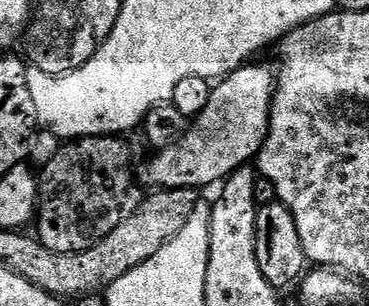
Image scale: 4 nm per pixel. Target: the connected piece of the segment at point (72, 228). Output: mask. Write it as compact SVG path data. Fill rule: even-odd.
M118 135L80 136L77 140L66 141L53 155L53 160L42 165L39 177L39 206L37 209L37 238L49 250L57 254L73 254L89 250L101 238L113 234L133 210L143 201L144 189L139 189L135 177L135 164L131 161L131 148L126 139Z

